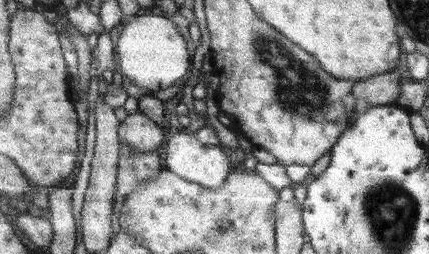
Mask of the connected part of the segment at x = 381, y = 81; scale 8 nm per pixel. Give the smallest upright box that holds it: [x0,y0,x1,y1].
[351,69,399,106]

